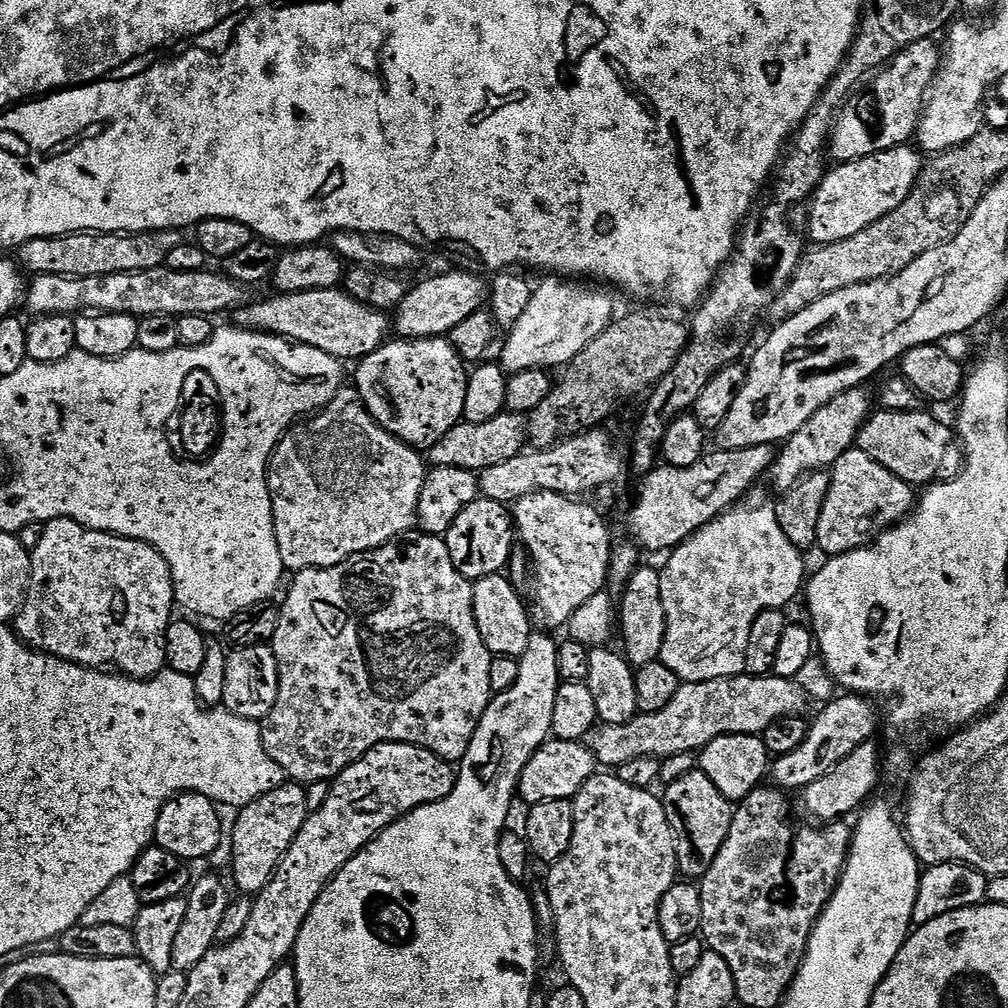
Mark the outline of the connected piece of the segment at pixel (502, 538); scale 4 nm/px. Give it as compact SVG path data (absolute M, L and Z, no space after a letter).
M478 498L466 506L454 518L447 534L450 558L457 572L470 581L478 581L487 576L503 573L509 567L514 551L514 516L505 505Z

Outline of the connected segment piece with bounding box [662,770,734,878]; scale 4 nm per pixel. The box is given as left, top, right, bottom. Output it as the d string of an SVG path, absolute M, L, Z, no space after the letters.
M699 770L684 774L673 784L667 785L663 791L662 799L670 826L674 827L676 822L682 822L678 826L690 828L677 834L676 840L696 840L696 878L702 878L706 870L710 870L714 858L718 858L718 850L722 850L722 842L726 842L726 834L730 834L733 801L725 798L718 786L714 786L714 782L710 782L710 778L706 778L706 774Z

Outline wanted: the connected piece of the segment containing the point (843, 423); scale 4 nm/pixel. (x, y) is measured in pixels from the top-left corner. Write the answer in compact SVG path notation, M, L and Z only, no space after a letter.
M867 384L844 391L836 395L826 406L820 407L810 421L783 443L779 451L776 463L778 492L783 494L790 491L801 477L809 472L830 468L842 454L848 452L857 443L861 427L871 415L875 402L875 391Z

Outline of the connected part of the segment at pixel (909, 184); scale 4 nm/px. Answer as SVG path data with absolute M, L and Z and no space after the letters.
M901 146L870 154L861 160L840 162L833 172L832 169L825 171L824 180L812 193L807 205L807 239L812 239L811 243L819 246L854 238L854 234L866 230L866 226L886 218L886 214L902 206L920 177L922 159L919 155L921 153L915 147Z

